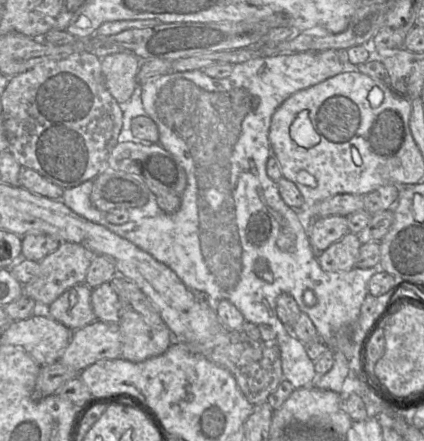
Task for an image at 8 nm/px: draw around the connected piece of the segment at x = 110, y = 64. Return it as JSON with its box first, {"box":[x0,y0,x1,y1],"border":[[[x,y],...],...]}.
{"box":[101,53,140,103],"border":[[[115,53],[101,59],[106,87],[119,103],[128,101],[137,88],[140,60],[133,53]]]}

